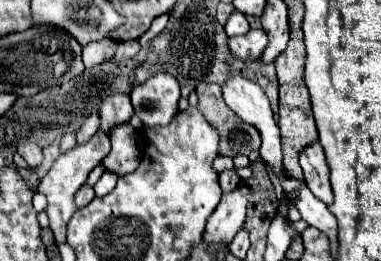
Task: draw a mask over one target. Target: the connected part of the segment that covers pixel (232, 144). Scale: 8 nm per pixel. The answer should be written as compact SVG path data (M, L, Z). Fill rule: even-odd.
M198 84L196 92L200 98L198 110L220 132L220 156L248 156L252 150L260 148L260 134L224 104L218 84Z

